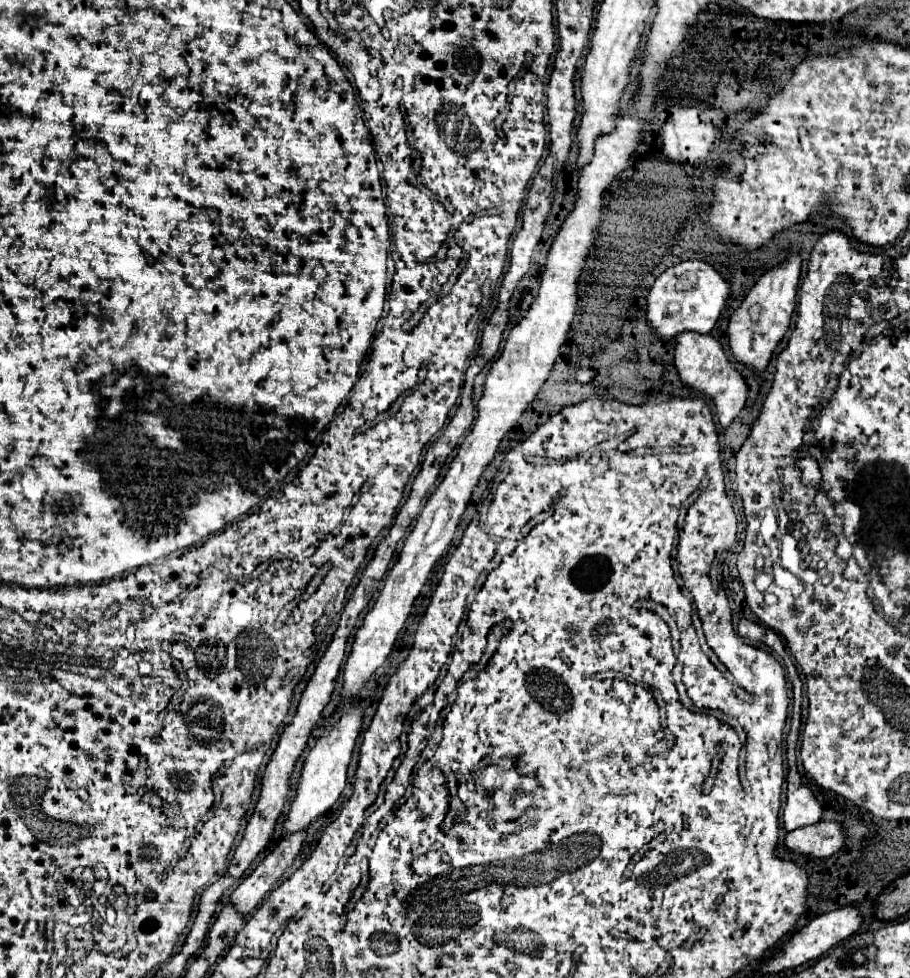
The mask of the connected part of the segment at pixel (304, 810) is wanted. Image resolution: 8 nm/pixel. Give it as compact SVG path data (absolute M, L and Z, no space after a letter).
M352 700L350 704L346 704L342 708L340 720L330 730L326 730L322 734L322 738L316 742L316 746L310 750L308 758L304 760L302 774L300 774L298 794L296 794L296 798L290 806L288 818L284 822L284 828L288 834L310 826L316 816L330 810L332 804L340 798L340 794L346 786L346 774L348 774L348 766L350 766L352 752L356 746L356 738L362 730L362 718L364 718L364 708L362 708L360 700Z

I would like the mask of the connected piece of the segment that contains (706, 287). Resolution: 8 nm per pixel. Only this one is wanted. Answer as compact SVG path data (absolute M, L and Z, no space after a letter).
M684 260L680 264L674 264L656 278L646 298L648 330L662 342L672 340L676 334L686 330L708 334L714 328L728 296L730 296L730 284L710 264L702 260Z

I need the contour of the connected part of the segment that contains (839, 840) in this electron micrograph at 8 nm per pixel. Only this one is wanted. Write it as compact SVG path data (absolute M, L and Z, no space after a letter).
M816 822L814 826L802 826L800 830L788 832L784 848L808 858L828 858L836 854L844 844L844 832L838 822Z

